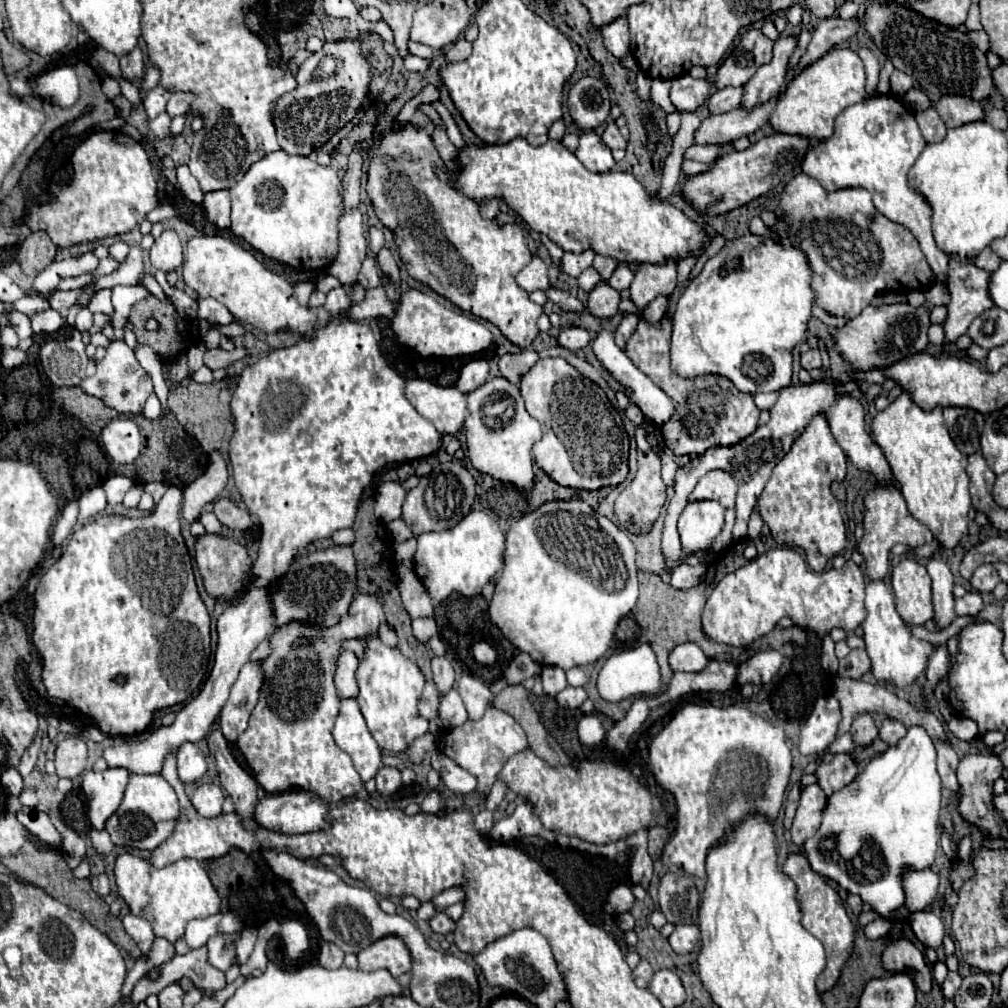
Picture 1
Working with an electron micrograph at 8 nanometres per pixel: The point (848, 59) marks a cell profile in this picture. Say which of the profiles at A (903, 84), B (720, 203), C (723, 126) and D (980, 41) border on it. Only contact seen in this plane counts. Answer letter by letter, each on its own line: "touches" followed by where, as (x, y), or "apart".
A: apart
B: touches (796, 134)
C: touches (774, 108)
D: apart

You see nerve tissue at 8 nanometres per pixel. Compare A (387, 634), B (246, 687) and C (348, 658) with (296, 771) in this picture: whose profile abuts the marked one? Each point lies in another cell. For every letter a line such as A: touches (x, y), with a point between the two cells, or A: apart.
A: touches (379, 627)
B: touches (256, 702)
C: touches (334, 676)

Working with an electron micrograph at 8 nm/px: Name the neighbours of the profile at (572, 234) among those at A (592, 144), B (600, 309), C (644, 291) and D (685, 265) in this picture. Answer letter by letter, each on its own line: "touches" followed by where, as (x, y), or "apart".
A: touches (587, 168)
B: apart
C: touches (656, 263)
D: touches (687, 256)

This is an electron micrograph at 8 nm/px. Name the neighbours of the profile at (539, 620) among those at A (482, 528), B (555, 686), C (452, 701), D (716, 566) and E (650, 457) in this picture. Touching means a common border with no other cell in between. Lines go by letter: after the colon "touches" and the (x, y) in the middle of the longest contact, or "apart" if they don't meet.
A: touches (503, 555)
B: touches (554, 666)
C: apart
D: touches (638, 591)
E: touches (622, 527)

